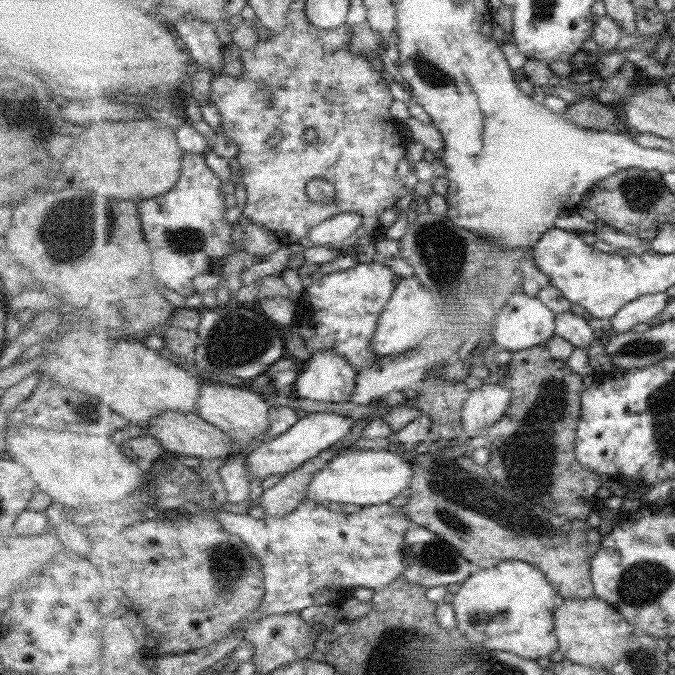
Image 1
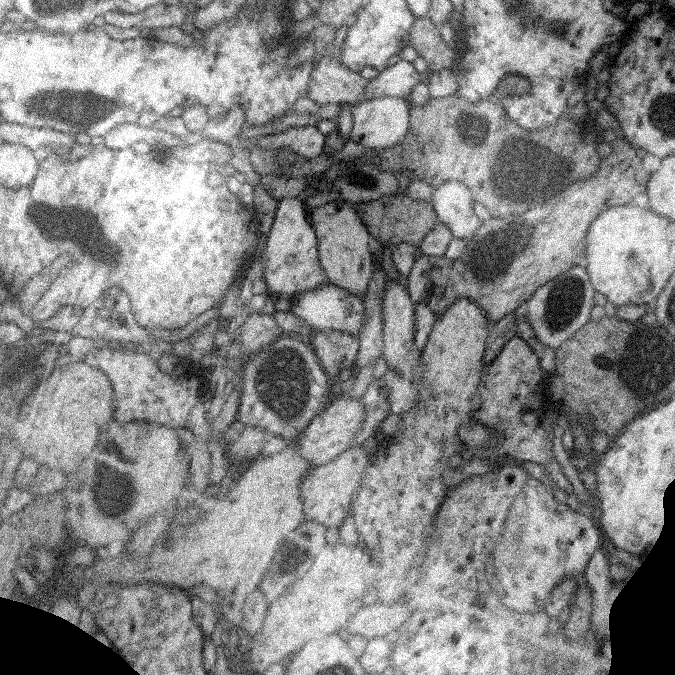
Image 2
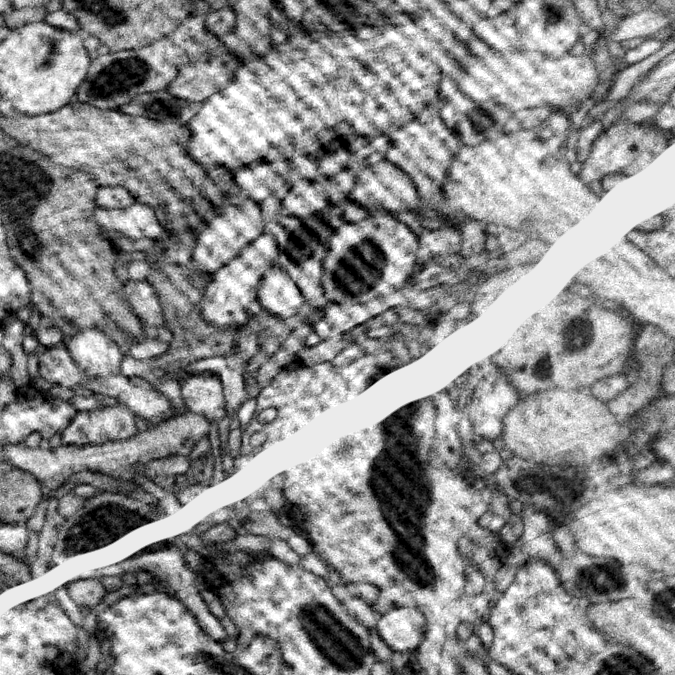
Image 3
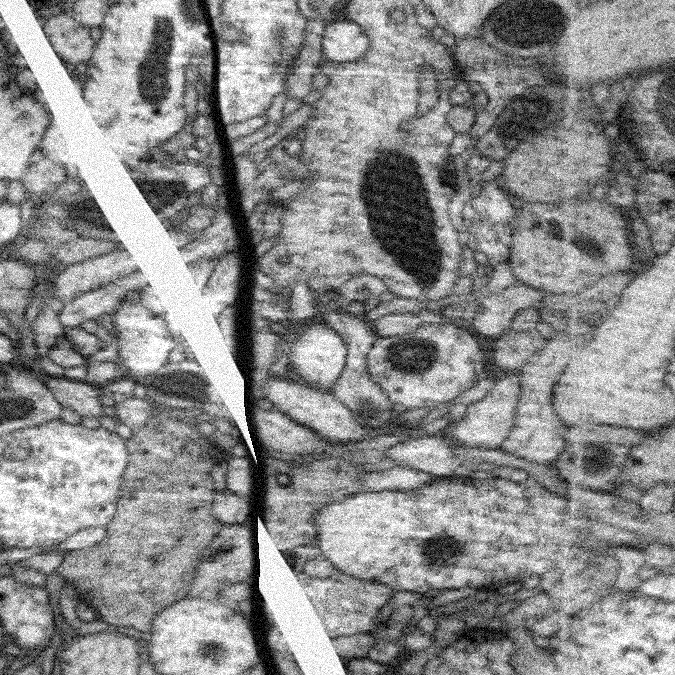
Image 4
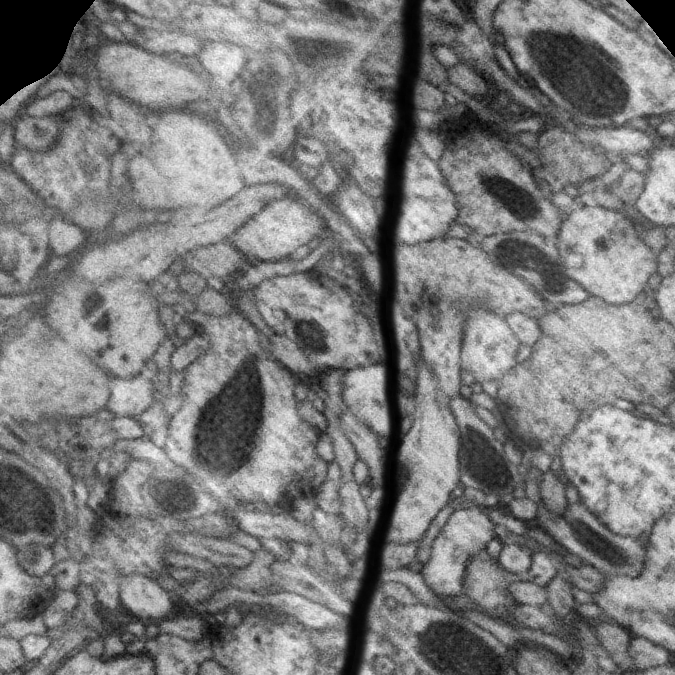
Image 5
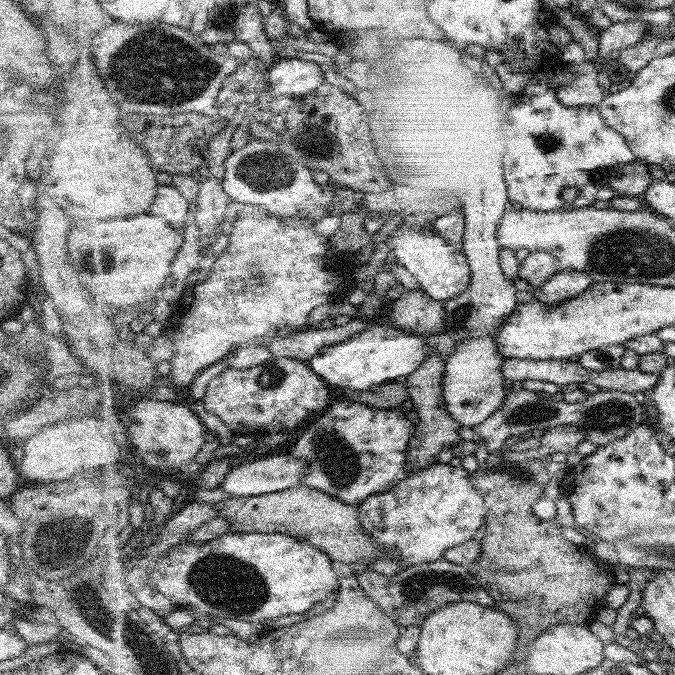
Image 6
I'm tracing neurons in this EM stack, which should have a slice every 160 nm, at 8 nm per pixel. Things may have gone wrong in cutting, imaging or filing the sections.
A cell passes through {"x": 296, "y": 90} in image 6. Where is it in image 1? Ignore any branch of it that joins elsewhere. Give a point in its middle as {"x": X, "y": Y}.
{"x": 328, "y": 4}

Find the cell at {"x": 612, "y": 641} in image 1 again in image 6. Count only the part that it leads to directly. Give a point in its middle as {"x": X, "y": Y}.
{"x": 568, "y": 652}

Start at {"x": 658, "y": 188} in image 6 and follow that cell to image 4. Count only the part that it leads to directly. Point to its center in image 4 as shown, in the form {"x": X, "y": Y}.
{"x": 0, "y": 224}

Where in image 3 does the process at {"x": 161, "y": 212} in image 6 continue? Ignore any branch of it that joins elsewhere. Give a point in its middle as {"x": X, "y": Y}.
{"x": 492, "y": 395}

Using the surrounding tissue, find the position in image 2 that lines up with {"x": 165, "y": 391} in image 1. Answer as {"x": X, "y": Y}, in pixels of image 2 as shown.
{"x": 303, "y": 474}

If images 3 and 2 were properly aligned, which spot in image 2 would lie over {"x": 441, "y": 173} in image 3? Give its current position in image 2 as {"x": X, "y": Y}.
{"x": 287, "y": 493}

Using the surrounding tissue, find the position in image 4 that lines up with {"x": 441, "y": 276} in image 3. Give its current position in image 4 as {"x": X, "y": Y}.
{"x": 499, "y": 324}

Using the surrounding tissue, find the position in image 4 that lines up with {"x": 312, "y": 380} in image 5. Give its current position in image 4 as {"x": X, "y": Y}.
{"x": 373, "y": 316}

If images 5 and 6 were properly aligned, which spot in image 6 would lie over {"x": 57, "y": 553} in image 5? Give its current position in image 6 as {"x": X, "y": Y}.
{"x": 215, "y": 57}

